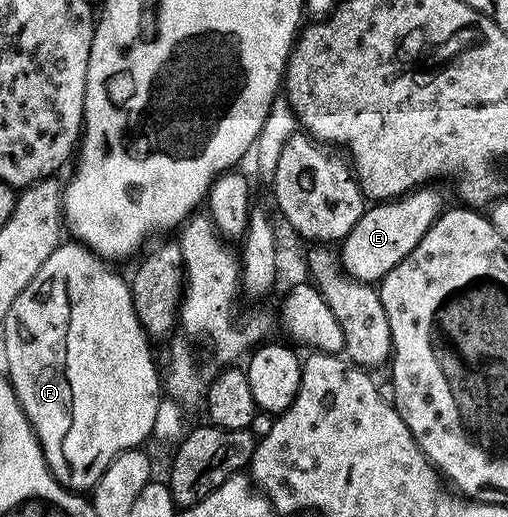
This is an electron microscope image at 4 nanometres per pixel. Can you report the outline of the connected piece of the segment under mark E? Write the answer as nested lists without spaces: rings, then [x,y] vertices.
[[[427,184],[403,194],[401,198],[367,208],[360,220],[356,220],[356,228],[352,228],[350,235],[340,243],[342,269],[351,274],[357,282],[381,283],[382,277],[392,272],[392,268],[396,268],[396,264],[400,264],[400,260],[404,260],[404,256],[408,256],[408,252],[412,252],[412,248],[420,244],[428,228],[442,213],[442,194],[433,190],[434,188],[433,185]]]

